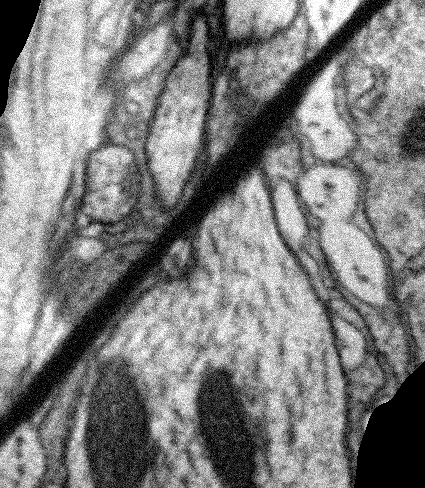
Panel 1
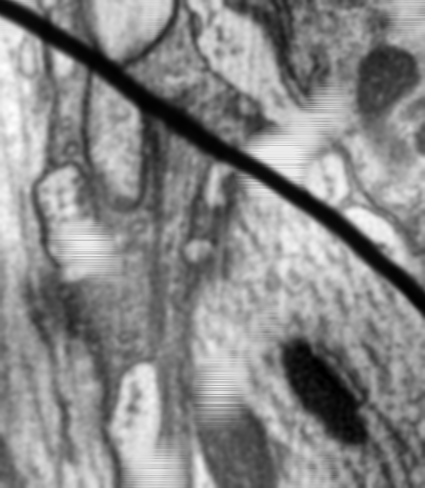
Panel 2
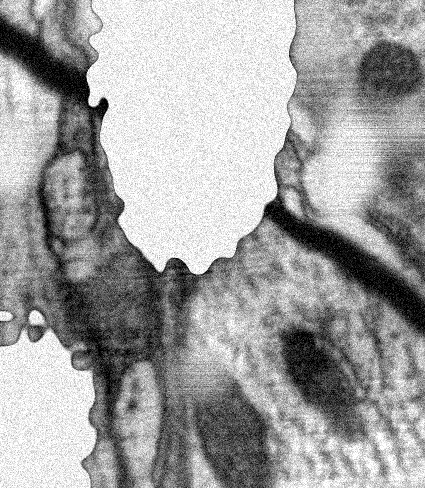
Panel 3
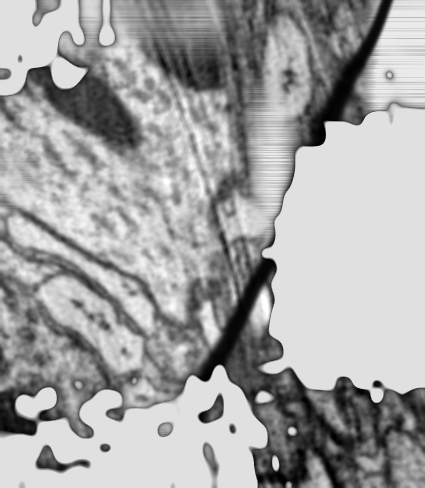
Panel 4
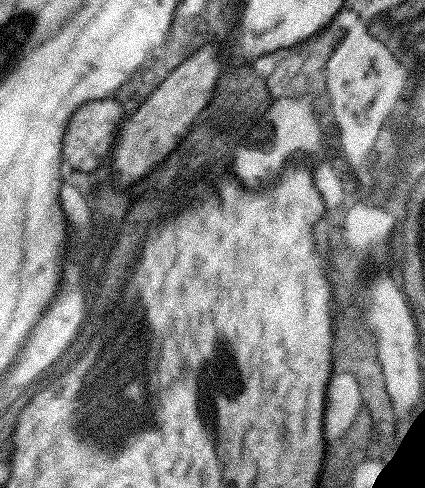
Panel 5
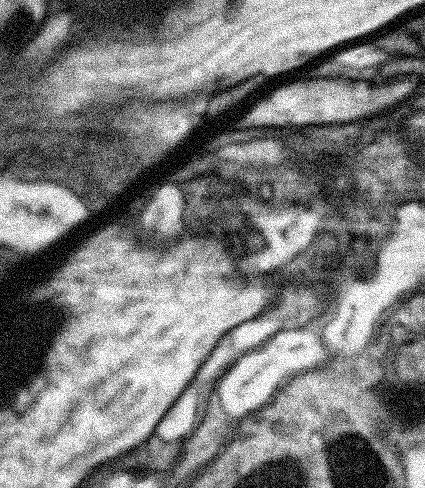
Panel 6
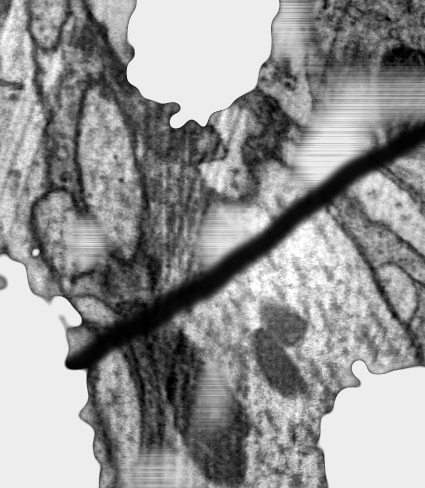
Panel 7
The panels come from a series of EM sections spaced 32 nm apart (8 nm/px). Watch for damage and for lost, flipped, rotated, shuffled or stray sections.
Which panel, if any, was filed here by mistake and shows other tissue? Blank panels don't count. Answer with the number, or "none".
none

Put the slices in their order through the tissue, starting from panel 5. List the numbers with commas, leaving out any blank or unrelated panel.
5, 7, 3, 2, 1, 6, 4

